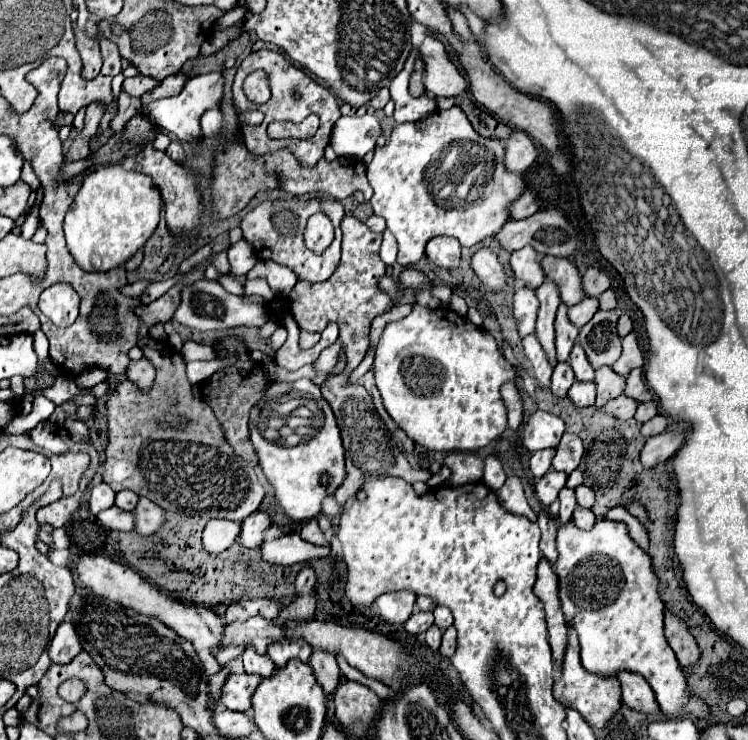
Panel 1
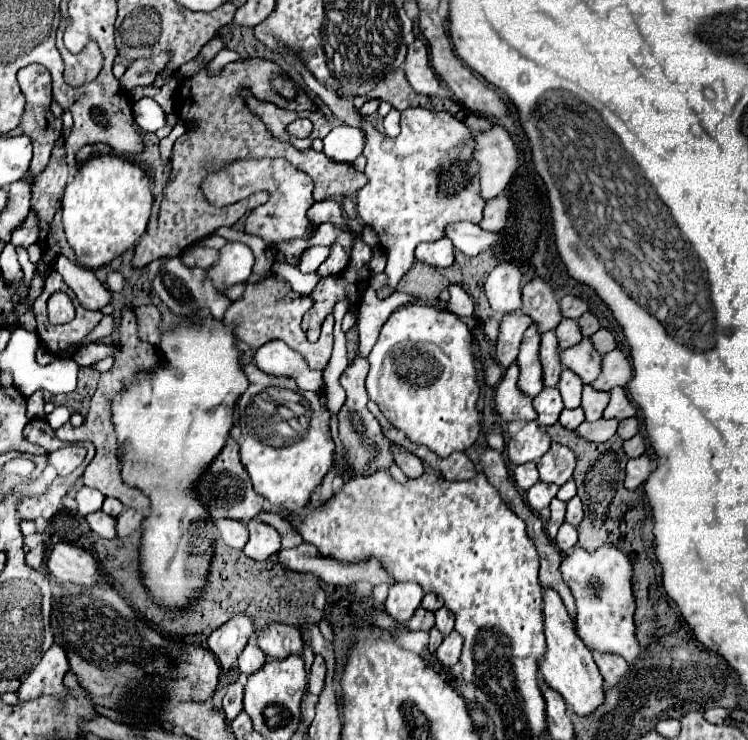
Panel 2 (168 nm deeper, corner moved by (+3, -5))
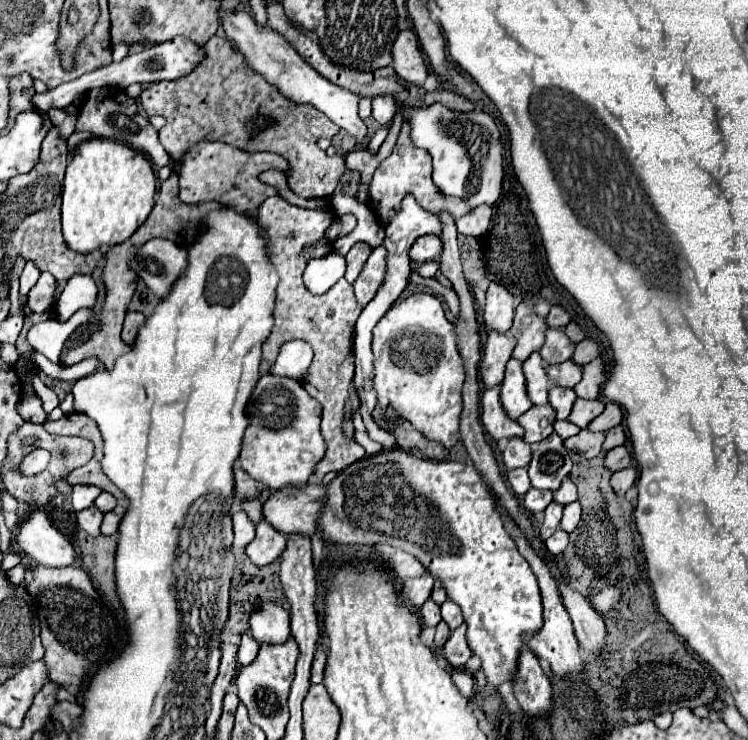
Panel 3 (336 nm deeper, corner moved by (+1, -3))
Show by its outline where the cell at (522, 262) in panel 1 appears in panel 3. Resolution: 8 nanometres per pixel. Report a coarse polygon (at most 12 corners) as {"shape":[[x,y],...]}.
{"shape":[[496,282],[486,290],[484,330],[508,332],[514,298]]}

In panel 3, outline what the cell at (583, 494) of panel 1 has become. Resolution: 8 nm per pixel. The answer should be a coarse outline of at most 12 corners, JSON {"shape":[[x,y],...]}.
{"shape":[[580,504],[564,508],[560,528],[572,532],[580,522]]}

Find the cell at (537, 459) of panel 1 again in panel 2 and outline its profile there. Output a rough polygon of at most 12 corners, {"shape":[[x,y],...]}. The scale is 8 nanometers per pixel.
{"shape":[[534,462],[514,468],[514,482],[520,490],[528,490],[538,482]]}

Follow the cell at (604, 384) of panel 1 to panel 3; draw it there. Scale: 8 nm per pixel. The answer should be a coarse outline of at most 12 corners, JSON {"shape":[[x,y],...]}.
{"shape":[[580,400],[568,420],[586,428],[602,410],[602,400]]}

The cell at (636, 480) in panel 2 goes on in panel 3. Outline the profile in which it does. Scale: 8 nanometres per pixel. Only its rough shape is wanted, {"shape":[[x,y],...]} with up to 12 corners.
{"shape":[[636,468],[612,474],[612,490],[624,496],[636,482]]}

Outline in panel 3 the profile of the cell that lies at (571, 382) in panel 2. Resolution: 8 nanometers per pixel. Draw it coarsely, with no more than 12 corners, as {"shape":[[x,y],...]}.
{"shape":[[552,386],[548,404],[556,420],[566,420],[576,394],[572,388]]}

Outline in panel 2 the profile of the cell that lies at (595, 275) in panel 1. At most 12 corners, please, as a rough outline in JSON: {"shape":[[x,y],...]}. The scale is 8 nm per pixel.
{"shape":[[564,296],[562,316],[580,318],[588,310],[584,298]]}

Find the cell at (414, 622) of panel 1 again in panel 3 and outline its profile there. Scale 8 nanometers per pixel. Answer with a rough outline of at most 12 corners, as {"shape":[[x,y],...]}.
{"shape":[[432,600],[420,608],[422,624],[436,626],[440,618],[440,606]]}

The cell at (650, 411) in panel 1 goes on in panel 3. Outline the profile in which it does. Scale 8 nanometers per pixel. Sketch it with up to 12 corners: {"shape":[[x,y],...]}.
{"shape":[[622,426],[608,430],[602,452],[626,442]]}

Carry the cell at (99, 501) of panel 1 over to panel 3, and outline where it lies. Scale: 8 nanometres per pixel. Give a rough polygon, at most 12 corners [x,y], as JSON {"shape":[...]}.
{"shape":[[72,486],[74,510],[92,506],[102,490],[96,486]]}

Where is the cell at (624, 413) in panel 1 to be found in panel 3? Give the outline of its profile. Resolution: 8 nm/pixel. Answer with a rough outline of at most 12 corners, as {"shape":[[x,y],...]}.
{"shape":[[580,430],[564,446],[586,460],[600,454],[604,432]]}

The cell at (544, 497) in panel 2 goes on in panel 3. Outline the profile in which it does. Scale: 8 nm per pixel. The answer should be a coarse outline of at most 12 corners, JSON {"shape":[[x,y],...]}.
{"shape":[[530,488],[524,496],[528,512],[542,512],[552,502],[550,490]]}

